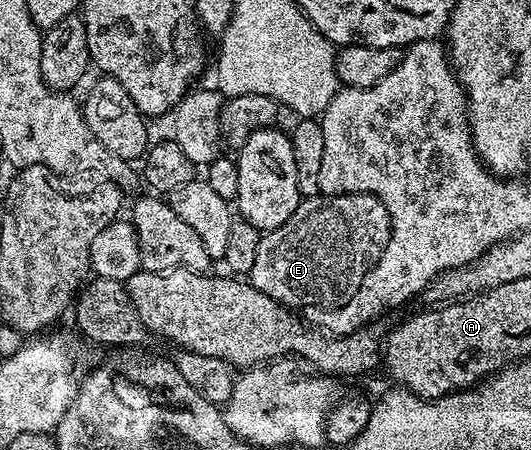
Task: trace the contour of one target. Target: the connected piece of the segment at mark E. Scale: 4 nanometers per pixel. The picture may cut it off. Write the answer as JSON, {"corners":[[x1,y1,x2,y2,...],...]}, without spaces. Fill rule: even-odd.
{"corners":[[322,195,301,198,298,209,278,229,265,231,260,236,258,254,250,272,254,289,266,293,274,302,289,309,341,307,362,285,368,271,380,260,384,246,390,241,392,222,382,201,373,195]]}

